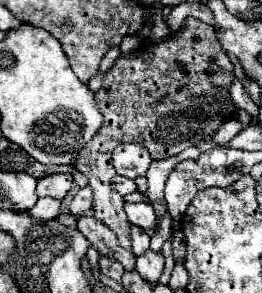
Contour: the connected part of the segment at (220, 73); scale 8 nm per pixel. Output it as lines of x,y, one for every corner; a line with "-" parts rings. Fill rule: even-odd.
187,17
179,33
171,33
157,43
145,37
139,49
129,55
119,55
115,65
105,73
103,85
95,93
103,111
103,125
91,143
79,151
73,165
89,179
95,205
93,215
117,233
125,249
131,249
131,237
123,211
125,201
111,187
111,179
115,177
111,165
113,149
125,141
141,143
147,147
151,159
163,159
167,157
167,149
177,141
189,145
209,141
229,119
223,107
229,103
229,87
233,81
233,63
221,49
215,29
195,17
-
207,95
219,95
219,99
215,99
215,103
199,103
199,99
207,99

